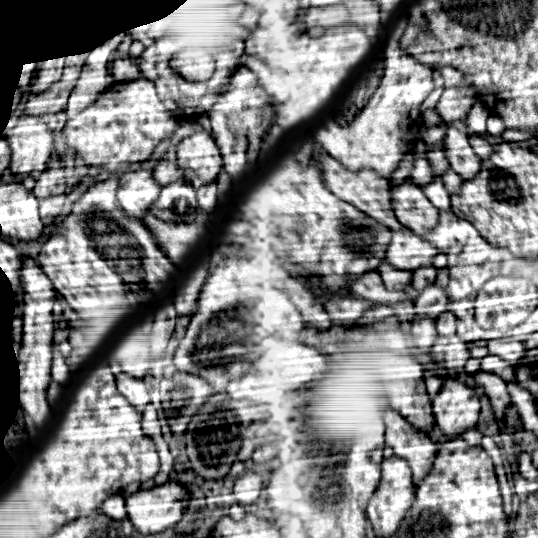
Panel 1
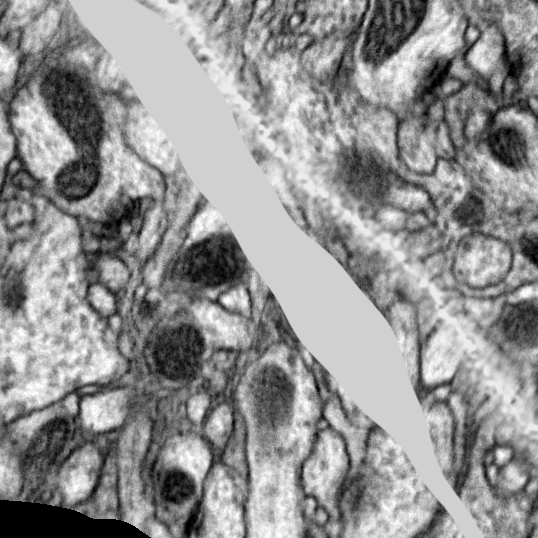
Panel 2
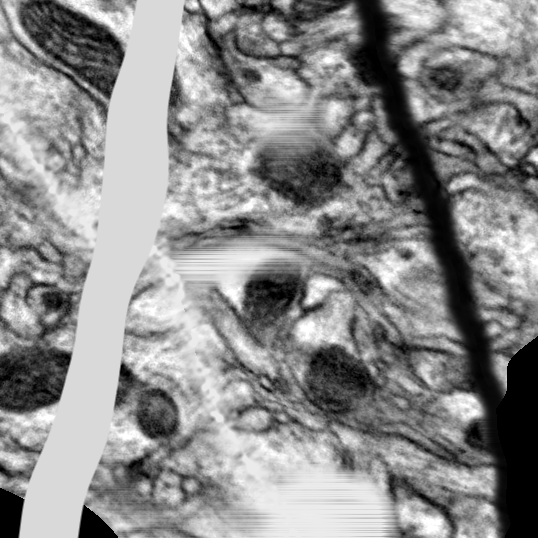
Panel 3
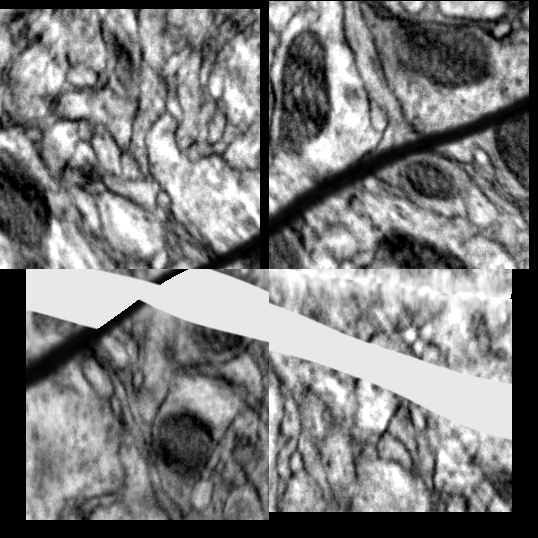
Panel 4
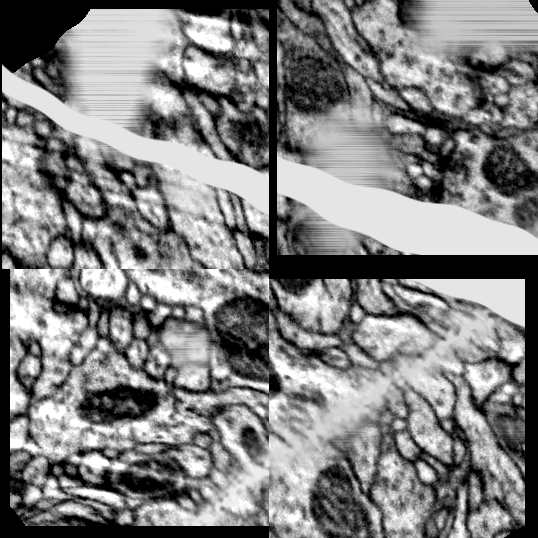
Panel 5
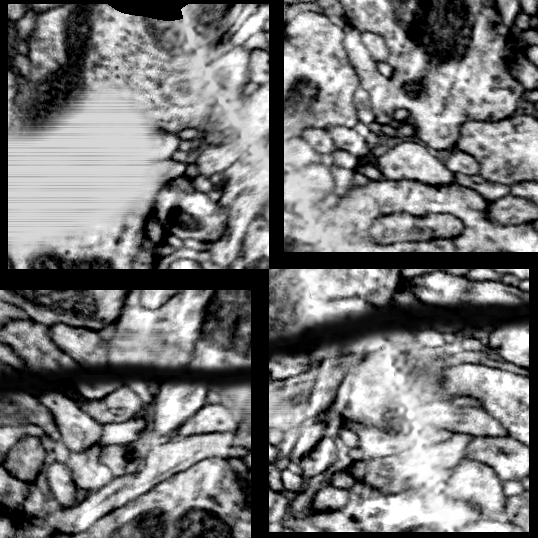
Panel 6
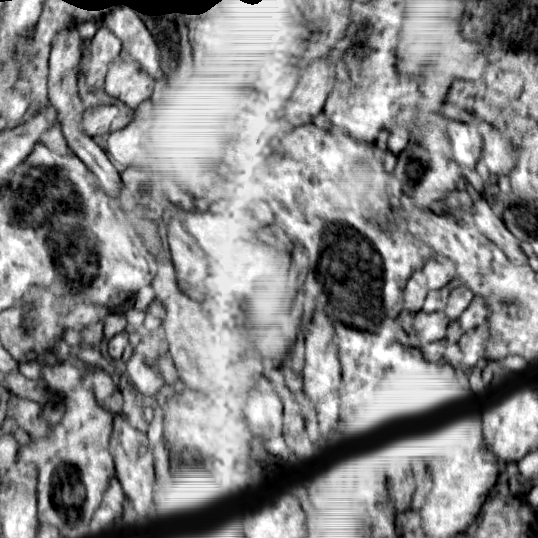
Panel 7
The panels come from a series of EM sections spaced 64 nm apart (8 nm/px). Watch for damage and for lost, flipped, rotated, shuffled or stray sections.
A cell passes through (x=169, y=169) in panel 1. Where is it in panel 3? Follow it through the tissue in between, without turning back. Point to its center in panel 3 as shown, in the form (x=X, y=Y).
(x=21, y=283)

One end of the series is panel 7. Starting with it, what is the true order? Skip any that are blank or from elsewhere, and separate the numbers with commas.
7, 6, 5, 4, 3, 2, 1

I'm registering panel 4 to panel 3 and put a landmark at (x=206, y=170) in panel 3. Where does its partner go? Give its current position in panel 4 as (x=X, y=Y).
(x=244, y=208)

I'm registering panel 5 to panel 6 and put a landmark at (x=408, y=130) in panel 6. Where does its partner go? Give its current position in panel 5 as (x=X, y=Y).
(x=74, y=299)

